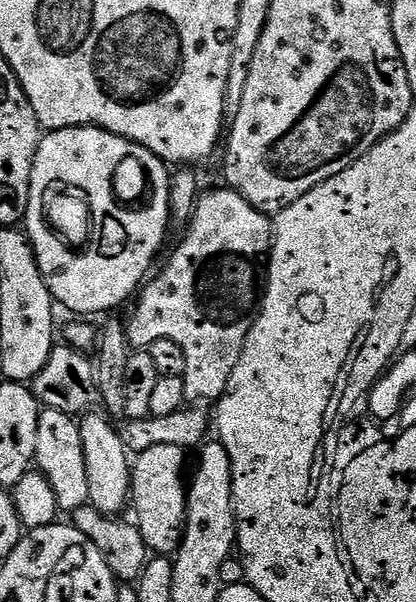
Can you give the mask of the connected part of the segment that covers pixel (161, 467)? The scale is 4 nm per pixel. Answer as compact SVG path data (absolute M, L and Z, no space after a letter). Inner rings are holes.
M153 446L149 450L145 450L144 452L138 453L134 457L133 463L131 465L131 498L130 503L135 504L135 516L134 519L137 521L137 527L139 529L140 534L145 538L145 542L147 543L148 549L152 553L170 557L172 554L179 551L180 544L183 543L183 534L185 531L185 525L187 522L187 489L188 485L183 484L183 456L185 456L184 449L178 448L177 446Z

